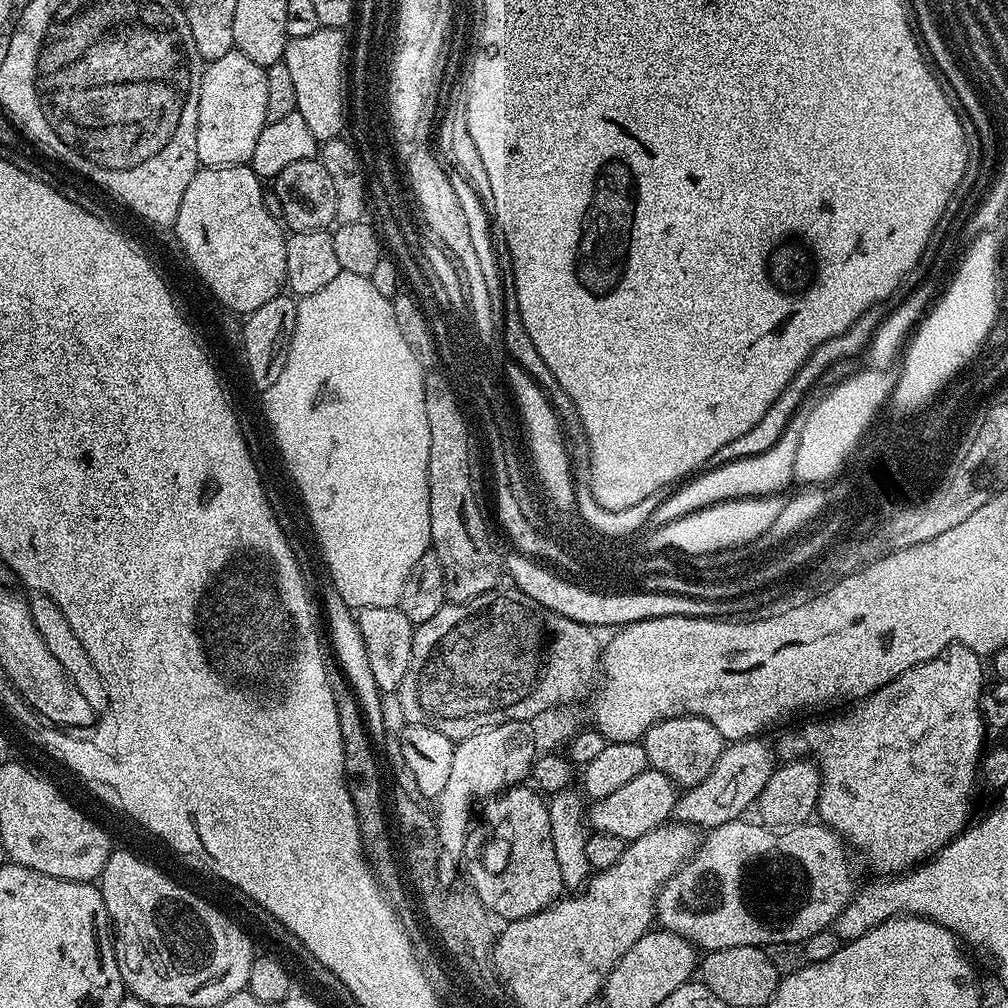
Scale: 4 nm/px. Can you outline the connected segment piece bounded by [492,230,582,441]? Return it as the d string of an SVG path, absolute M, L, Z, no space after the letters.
M499 230L493 231L492 241L494 242L494 254L498 258L498 270L502 278L502 302L504 303L502 336L504 335L504 348L516 359L513 361L532 376L536 385L552 401L552 409L556 412L557 418L560 419L560 427L564 429L567 439L569 441L581 439L580 416L576 412L574 402L568 397L566 390L562 390L562 386L558 386L558 378L554 378L554 374L550 374L546 362L542 362L542 354L538 354L538 350L534 350L534 342L530 342L530 334L526 334L526 326L522 326L522 318L518 314L518 294L514 290L514 266L510 258L510 246L506 246L506 238L503 232Z

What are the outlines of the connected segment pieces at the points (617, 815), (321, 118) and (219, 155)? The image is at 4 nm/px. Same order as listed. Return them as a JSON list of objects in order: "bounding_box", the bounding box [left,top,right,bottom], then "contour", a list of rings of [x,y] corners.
[{"bounding_box":[586,770,678,842],"contour":[[[649,770],[638,774],[638,778],[626,782],[626,786],[619,790],[614,790],[614,794],[606,794],[606,798],[601,800],[592,800],[586,819],[595,831],[614,834],[625,842],[631,842],[642,838],[642,834],[661,827],[675,813],[677,799],[678,788],[670,777]]]},{"bounding_box":[282,27,350,142],"contour":[[[320,27],[314,34],[306,34],[306,38],[289,39],[284,51],[282,62],[290,69],[294,95],[298,97],[296,111],[302,114],[317,142],[335,140],[346,128],[346,117],[350,112],[350,84],[346,79],[346,62],[344,66],[344,35],[339,28]]]},{"bounding_box":[198,51,266,168],"contour":[[[238,51],[222,54],[205,67],[198,98],[198,158],[205,168],[248,164],[266,118],[266,69]]]}]

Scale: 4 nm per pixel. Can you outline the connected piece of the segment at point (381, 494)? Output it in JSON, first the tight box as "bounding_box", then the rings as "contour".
{"bounding_box":[268,272,432,610],"contour":[[[341,272],[338,278],[334,278],[326,286],[322,286],[322,290],[316,291],[315,294],[303,297],[296,306],[296,321],[294,322],[294,334],[292,335],[292,345],[288,351],[286,358],[286,366],[282,370],[282,374],[278,374],[274,386],[270,386],[268,393],[268,410],[272,416],[272,422],[276,424],[277,436],[280,438],[280,444],[283,444],[282,451],[292,467],[292,471],[288,474],[291,483],[300,481],[300,487],[303,488],[304,496],[307,496],[308,507],[311,508],[312,518],[319,528],[319,535],[314,539],[318,545],[319,555],[326,554],[328,560],[331,560],[333,575],[330,578],[331,587],[335,588],[338,594],[342,596],[346,603],[353,610],[369,608],[370,606],[386,606],[387,608],[395,608],[399,605],[400,595],[408,581],[408,575],[416,569],[416,563],[424,557],[424,553],[429,551],[432,539],[430,538],[430,490],[428,489],[428,463],[430,462],[430,422],[426,422],[426,394],[424,393],[424,377],[425,369],[422,367],[420,360],[414,354],[414,350],[406,342],[406,338],[402,338],[402,330],[398,330],[398,318],[394,318],[394,310],[392,309],[392,301],[389,297],[378,294],[378,290],[374,290],[374,282],[371,278],[362,274],[350,274],[349,272]]]}

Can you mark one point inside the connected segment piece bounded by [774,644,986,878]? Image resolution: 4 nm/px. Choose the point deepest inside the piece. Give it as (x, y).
(897, 773)

